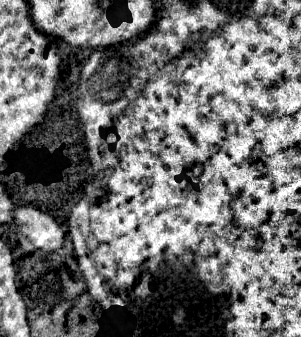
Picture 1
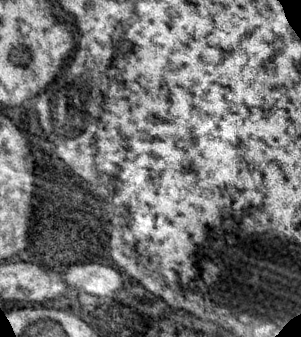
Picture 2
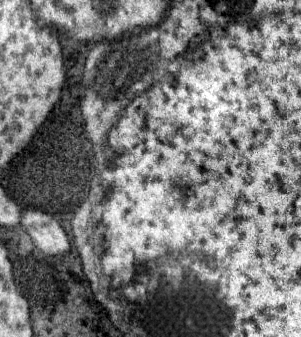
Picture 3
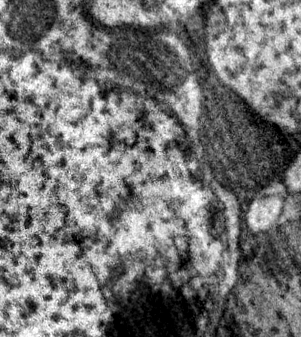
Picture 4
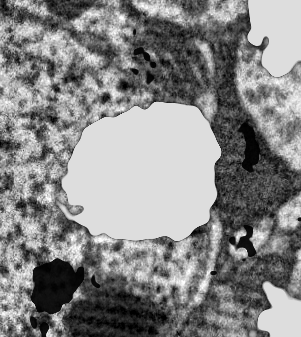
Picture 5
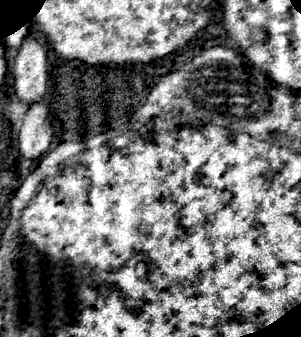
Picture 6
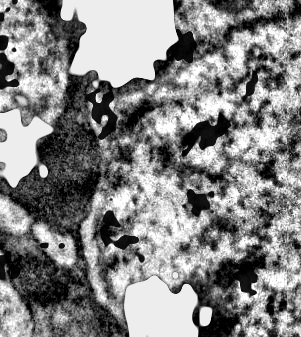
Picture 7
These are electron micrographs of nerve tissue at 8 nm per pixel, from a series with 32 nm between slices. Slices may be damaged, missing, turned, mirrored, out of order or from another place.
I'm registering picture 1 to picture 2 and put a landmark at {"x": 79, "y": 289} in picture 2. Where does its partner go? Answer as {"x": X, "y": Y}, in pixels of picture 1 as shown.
{"x": 25, "y": 230}

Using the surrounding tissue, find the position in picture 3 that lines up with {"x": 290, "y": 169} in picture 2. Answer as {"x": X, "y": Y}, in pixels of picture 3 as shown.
{"x": 267, "y": 246}

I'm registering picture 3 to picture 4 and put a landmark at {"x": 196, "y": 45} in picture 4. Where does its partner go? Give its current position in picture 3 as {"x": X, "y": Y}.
{"x": 75, "y": 61}

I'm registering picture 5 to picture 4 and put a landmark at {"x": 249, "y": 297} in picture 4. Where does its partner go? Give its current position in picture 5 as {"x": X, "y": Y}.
{"x": 213, "y": 318}

